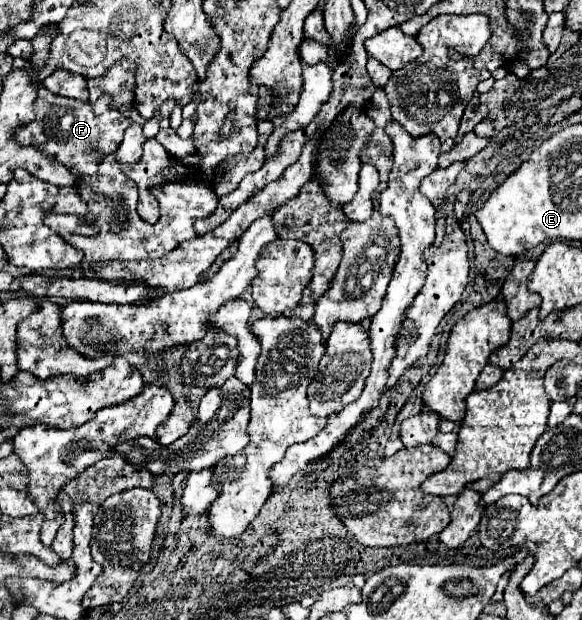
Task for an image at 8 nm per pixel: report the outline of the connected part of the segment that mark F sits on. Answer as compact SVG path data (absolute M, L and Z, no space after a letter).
M39 86L37 102L33 102L35 120L29 122L29 126L21 126L21 130L17 130L17 142L21 142L21 146L37 146L37 150L53 156L75 176L95 174L101 158L117 150L123 140L123 132L129 126L129 120L123 118L123 114L109 104L109 96L99 98L91 106L89 102L57 96L45 86Z

